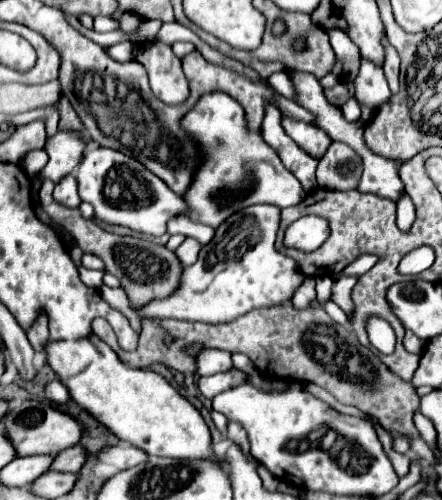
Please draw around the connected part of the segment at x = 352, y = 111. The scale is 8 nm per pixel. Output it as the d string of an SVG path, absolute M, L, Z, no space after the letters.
M352 97L346 104L342 105L341 110L348 122L355 122L360 118L360 105L355 97Z

